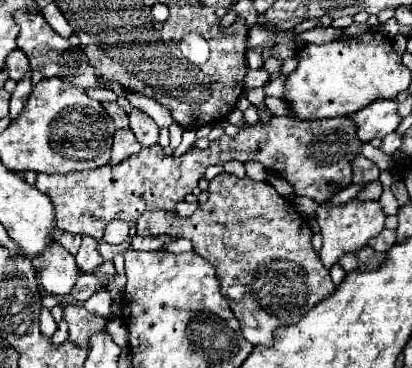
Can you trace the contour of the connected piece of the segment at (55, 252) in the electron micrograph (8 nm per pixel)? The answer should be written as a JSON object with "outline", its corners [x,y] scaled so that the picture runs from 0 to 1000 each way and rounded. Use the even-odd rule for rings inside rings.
{"outline":[[[131,658],[107,674],[87,707],[78,707],[78,723],[87,728],[102,783],[131,804],[170,799],[175,777],[189,761],[189,723],[180,696]]]}

